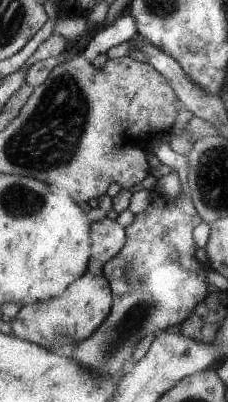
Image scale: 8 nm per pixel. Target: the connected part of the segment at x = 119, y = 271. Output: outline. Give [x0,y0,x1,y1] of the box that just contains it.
[70,179,212,374]

